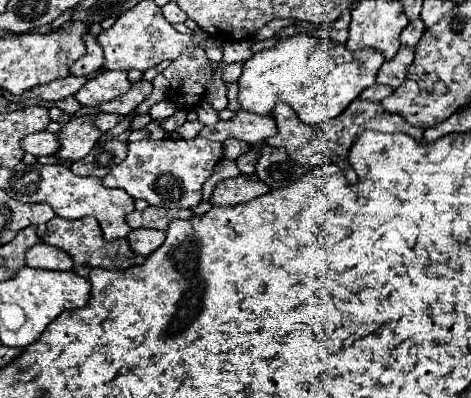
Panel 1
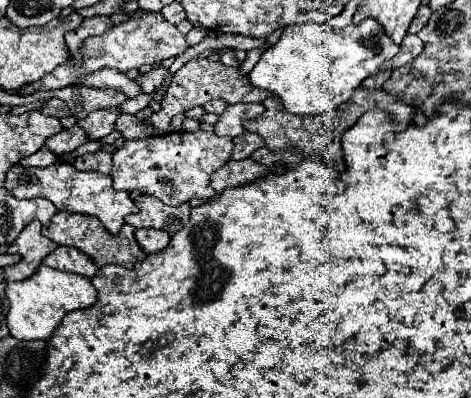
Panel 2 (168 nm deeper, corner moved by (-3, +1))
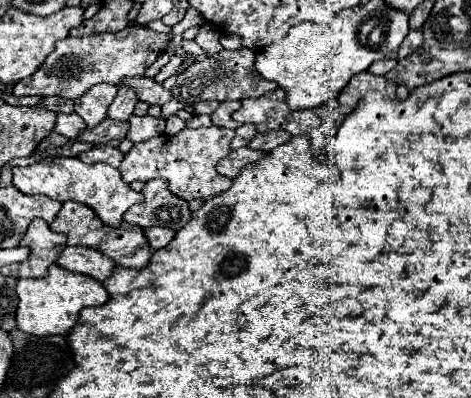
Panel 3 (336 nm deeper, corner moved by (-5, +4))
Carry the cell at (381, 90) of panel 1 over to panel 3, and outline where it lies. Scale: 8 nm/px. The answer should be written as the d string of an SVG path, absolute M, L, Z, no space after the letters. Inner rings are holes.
M382 59L381 61L374 62L372 67L369 67L368 73L372 75L386 75L390 69L394 69L397 61L394 59Z

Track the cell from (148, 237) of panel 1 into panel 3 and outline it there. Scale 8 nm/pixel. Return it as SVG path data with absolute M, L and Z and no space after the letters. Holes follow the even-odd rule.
M146 227L144 235L152 249L162 249L174 239L174 231L166 229L166 227Z

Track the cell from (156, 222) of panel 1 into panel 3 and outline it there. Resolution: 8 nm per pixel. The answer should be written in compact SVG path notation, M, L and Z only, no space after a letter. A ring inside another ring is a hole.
M152 179L142 189L144 203L130 207L124 213L124 221L138 227L162 225L178 231L190 221L188 203L176 195L168 193L168 185L162 179Z

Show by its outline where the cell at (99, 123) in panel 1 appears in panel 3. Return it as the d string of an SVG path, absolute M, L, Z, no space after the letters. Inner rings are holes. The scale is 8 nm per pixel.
M132 115L128 119L128 123L130 123L130 129L126 133L126 139L132 143L140 143L140 141L146 141L150 137L158 137L164 133L164 127L166 127L164 119L150 117L150 115L144 115L144 117Z

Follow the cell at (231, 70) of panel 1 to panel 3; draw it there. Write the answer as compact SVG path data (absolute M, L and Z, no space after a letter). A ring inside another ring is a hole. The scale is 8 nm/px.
M204 23L204 25L200 27L200 33L196 35L194 41L204 49L206 55L216 55L218 51L224 49L224 47L220 45L220 31L214 29L214 25L210 25L210 23Z

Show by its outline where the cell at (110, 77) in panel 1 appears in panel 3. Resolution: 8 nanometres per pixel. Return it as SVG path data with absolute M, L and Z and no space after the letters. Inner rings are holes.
M98 83L90 87L82 97L78 97L78 101L74 101L74 111L86 121L88 127L94 127L106 117L106 111L114 101L116 91L118 91L116 85Z

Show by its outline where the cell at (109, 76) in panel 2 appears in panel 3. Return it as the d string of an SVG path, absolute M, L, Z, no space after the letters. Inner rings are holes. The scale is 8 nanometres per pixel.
M126 77L126 81L120 81L118 85L126 85L132 87L138 95L140 101L148 103L148 105L164 105L170 99L170 91L166 91L160 83L156 83L154 79L148 77Z

